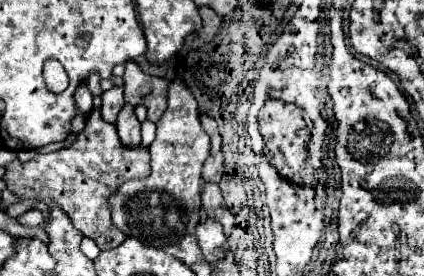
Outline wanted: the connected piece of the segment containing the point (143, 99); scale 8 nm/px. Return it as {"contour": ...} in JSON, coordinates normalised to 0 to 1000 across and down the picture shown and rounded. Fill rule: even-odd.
{"contour":[[[318,221],[295,228],[295,366],[309,380],[342,380],[347,431],[370,446],[394,395],[399,293],[361,272],[342,272]]]}

